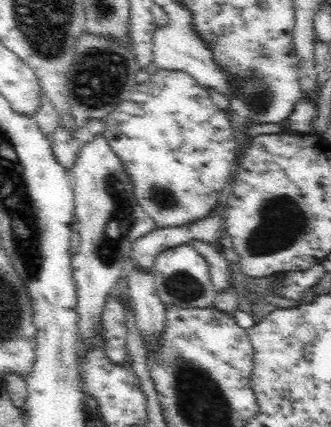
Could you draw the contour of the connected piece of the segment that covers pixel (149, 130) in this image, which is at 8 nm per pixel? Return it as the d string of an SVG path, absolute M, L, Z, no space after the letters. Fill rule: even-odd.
M162 70L155 75L151 75L150 80L137 87L135 96L130 97L123 103L116 107L116 110L107 114L102 118L105 125L103 135L107 138L107 143L110 144L114 153L118 155L122 162L125 172L131 177L133 185L132 193L140 208L146 213L153 221L157 222L157 226L165 228L165 226L181 226L181 224L189 224L193 220L205 218L209 216L221 202L221 192L229 186L229 178L235 170L235 137L231 133L231 125L225 120L224 114L219 111L214 96L209 93L209 90L203 89L189 74L182 71L169 71Z

